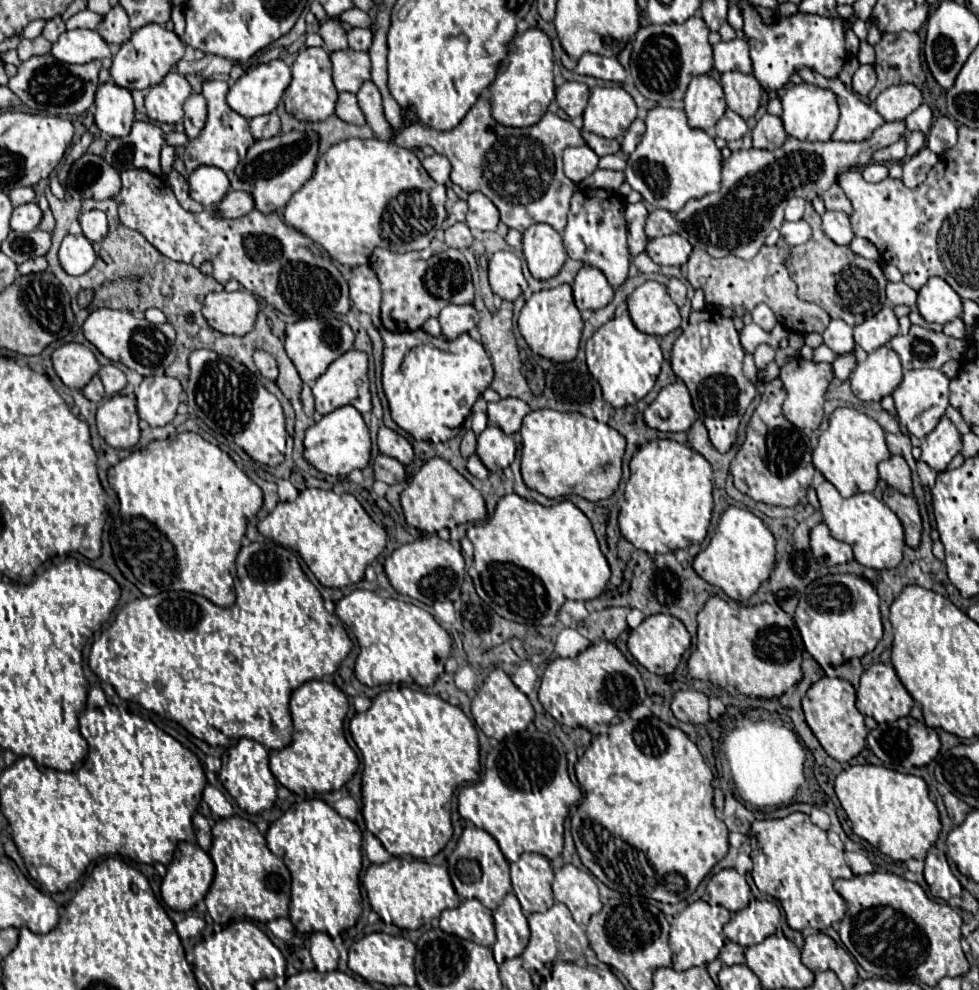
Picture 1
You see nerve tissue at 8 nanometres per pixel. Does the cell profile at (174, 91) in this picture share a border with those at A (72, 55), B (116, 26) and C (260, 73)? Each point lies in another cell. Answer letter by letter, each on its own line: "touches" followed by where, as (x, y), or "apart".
A: apart
B: apart
C: apart

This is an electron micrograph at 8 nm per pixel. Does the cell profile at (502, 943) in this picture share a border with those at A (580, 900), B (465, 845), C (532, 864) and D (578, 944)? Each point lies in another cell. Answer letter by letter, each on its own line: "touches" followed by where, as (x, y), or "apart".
A: apart
B: touches (502, 900)
C: touches (519, 902)
D: touches (529, 934)

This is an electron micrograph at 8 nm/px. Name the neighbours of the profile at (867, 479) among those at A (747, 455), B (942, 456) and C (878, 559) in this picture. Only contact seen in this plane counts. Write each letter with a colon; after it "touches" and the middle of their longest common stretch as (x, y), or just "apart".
A: touches (812, 461)
B: apart
C: touches (849, 495)

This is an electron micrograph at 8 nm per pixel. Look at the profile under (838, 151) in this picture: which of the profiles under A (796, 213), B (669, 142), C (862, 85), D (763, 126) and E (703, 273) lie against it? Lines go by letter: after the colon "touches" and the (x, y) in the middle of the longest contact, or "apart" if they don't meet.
A: touches (787, 203)
B: touches (707, 193)
C: apart
D: touches (770, 149)
E: touches (728, 255)

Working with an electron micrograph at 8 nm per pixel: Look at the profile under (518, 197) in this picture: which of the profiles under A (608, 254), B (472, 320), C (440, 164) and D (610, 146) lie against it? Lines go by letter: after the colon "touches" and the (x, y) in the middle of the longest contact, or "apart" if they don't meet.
A: touches (567, 215)
B: apart
C: touches (448, 161)
D: touches (584, 137)

